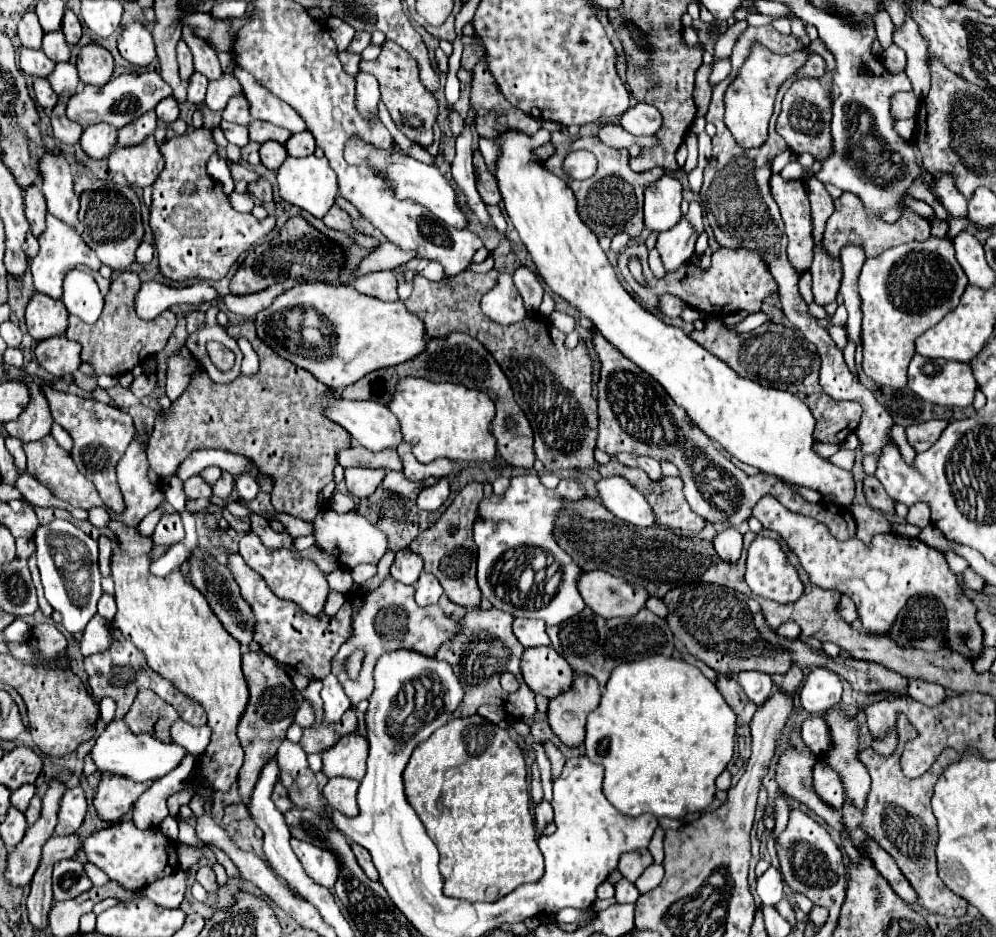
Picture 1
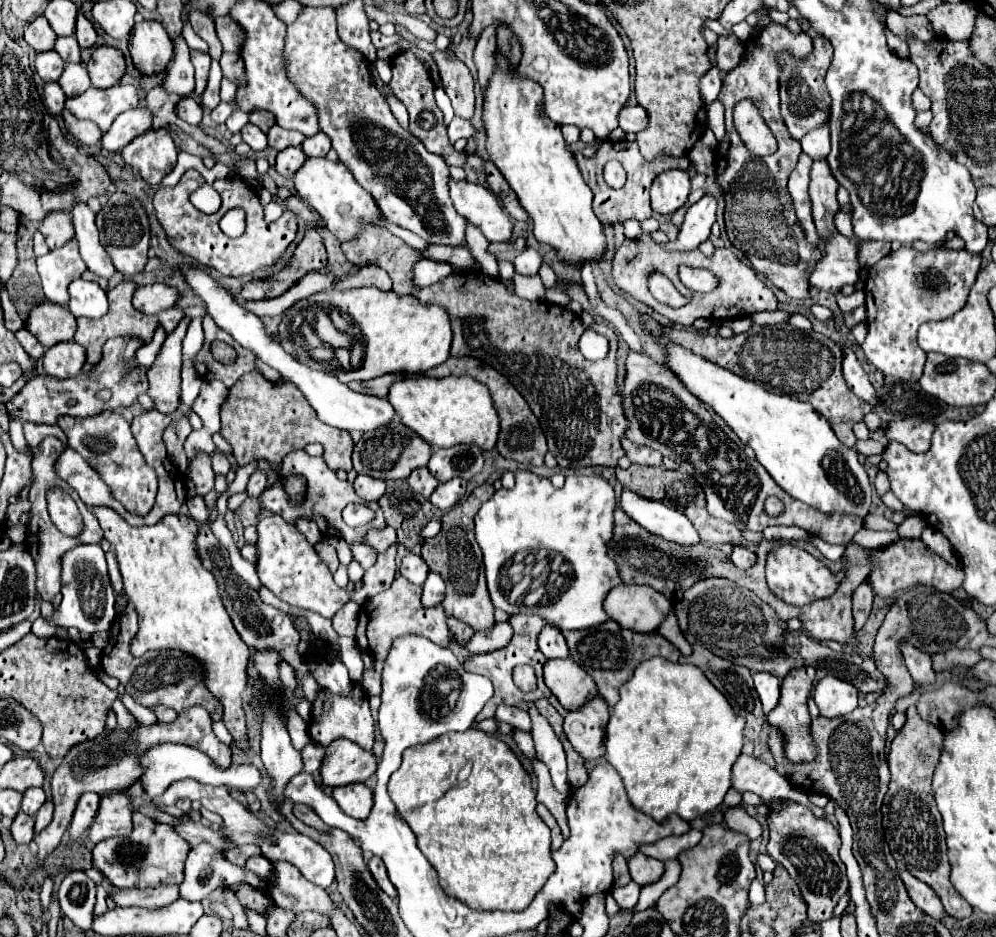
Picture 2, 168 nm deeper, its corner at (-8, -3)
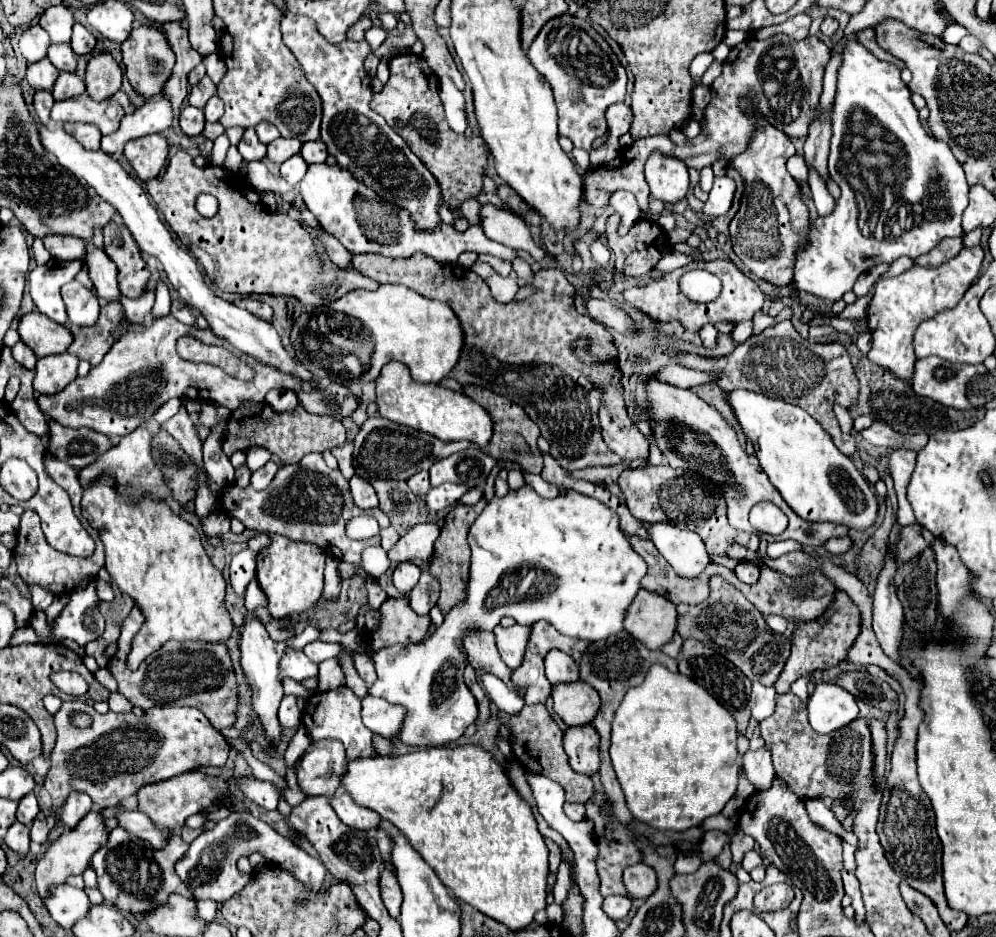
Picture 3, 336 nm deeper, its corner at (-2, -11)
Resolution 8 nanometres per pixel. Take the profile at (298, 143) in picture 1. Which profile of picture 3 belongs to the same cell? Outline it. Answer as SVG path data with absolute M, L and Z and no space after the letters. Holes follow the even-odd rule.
M321 140L315 142L305 142L301 148L301 156L307 164L317 164L317 162L325 162L327 160L327 148Z

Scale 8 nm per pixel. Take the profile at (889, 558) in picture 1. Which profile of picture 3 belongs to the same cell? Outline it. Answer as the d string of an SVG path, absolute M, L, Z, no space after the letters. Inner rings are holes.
M759 502L751 508L751 524L765 534L781 534L787 528L787 516L771 502Z

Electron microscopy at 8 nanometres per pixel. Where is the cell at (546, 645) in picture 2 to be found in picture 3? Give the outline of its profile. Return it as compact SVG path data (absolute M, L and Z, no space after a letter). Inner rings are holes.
M551 650L545 660L545 674L547 680L557 686L557 684L567 684L567 682L577 682L579 680L579 666L571 656L559 650Z

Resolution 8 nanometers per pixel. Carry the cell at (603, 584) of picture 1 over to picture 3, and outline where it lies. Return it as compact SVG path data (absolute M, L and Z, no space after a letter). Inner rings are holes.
M641 590L631 610L627 612L625 630L643 642L649 650L659 650L667 642L671 642L677 628L677 608L675 604L649 590Z

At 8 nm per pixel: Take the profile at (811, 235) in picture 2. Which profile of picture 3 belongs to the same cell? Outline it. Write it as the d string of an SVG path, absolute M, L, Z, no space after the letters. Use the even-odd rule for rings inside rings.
M791 156L787 160L787 170L791 172L791 176L797 180L797 182L807 182L807 164L805 164L805 158L803 156Z

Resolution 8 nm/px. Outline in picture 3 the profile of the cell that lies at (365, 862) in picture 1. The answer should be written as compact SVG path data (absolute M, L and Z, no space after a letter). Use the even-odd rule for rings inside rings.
M383 870L383 880L381 880L381 892L383 892L383 902L389 910L389 914L397 920L399 918L399 912L401 912L401 902L403 902L403 892L401 892L401 886L397 882L397 878Z

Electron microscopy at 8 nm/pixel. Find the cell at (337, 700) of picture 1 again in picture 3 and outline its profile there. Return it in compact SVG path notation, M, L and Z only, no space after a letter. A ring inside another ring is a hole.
M291 648L285 650L285 656L279 662L279 680L281 682L285 678L291 678L291 680L301 682L307 676L315 676L315 674L317 674L317 664L311 662L303 654L303 650L291 650Z

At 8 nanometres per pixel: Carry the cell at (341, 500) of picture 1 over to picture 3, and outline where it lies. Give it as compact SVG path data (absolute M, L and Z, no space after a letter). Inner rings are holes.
M317 452L307 454L299 464L281 466L273 482L265 490L255 490L251 486L239 488L235 484L227 486L221 494L221 502L223 508L227 506L229 516L233 514L235 518L239 518L247 530L275 532L291 540L311 542L317 544L325 554L353 564L361 562L361 552L367 546L379 546L381 537L377 535L367 540L351 540L345 534L347 520L361 514L369 514L377 520L380 529L389 526L389 518L379 508L363 512L361 508L355 506L349 492L349 482L343 478L341 470L331 470L325 464L323 454Z

